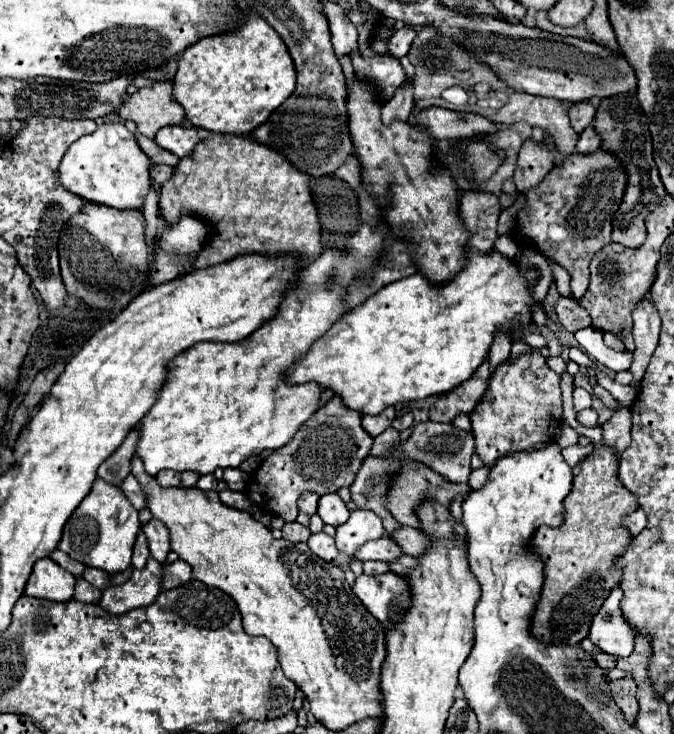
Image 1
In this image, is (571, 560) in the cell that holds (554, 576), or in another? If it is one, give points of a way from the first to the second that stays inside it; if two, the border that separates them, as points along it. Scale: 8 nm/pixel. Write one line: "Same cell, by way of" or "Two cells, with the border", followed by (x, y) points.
Same cell, by way of (552, 564)

